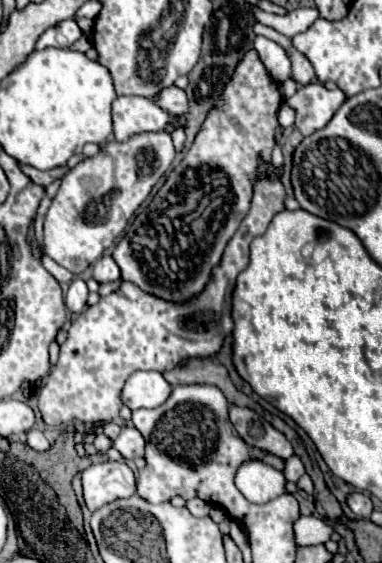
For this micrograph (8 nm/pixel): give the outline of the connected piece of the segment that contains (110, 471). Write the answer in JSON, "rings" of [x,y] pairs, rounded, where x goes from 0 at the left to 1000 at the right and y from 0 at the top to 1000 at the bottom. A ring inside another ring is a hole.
{"rings":[[[330,817],[267,821],[215,838],[220,888],[236,909],[309,885],[340,885],[356,874],[356,845]]]}

